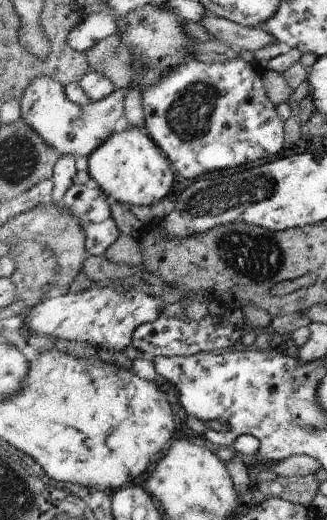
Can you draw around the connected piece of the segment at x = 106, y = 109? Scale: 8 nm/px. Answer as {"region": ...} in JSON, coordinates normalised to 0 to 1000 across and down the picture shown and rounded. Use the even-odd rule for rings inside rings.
{"region":[[[116,148],[89,162],[86,175],[67,187],[70,227],[159,279],[187,300],[232,298],[275,306],[324,271],[336,271],[361,248],[361,233],[388,223],[385,188],[394,169],[352,175],[330,190],[275,202],[239,202],[208,187],[196,167],[165,148]]]}

